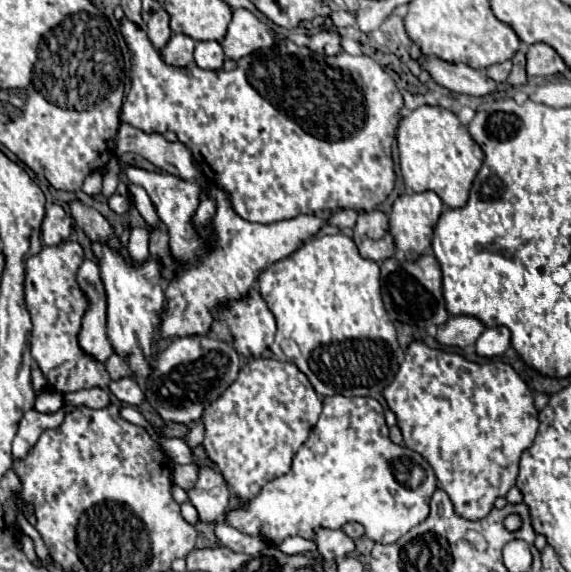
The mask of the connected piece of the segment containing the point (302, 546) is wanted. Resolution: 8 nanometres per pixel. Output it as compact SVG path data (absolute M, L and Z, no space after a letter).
M289 537L285 541L281 541L277 545L277 549L285 555L293 555L293 553L303 553L303 552L312 552L316 551L316 545L314 541L301 539L301 537Z

